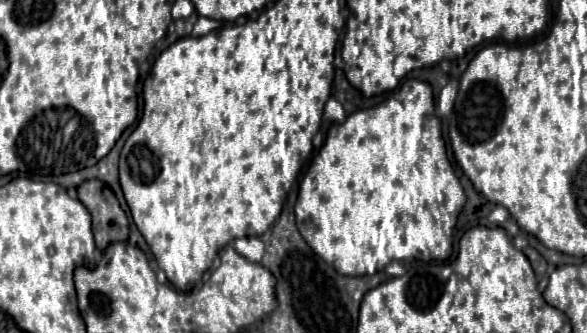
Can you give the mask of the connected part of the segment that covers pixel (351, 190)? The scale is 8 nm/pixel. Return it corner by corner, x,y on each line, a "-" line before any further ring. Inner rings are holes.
406,79
386,101
372,109
356,111
352,113
342,125
334,125
328,131
326,143
320,149
320,153
314,157
310,169
306,171
302,183
300,183
300,193
298,201
294,207
296,213
296,225
304,241
312,247
316,255
320,255
328,265
332,265
340,275
374,275
376,271
384,269
390,261
408,261
408,259
438,259
446,261
452,255
452,231
456,225
456,219
462,211
466,202
466,196
458,177
454,175
454,169
446,157
446,145
440,133
440,121
432,117
434,113
434,95
432,87
428,83
416,81
416,79

